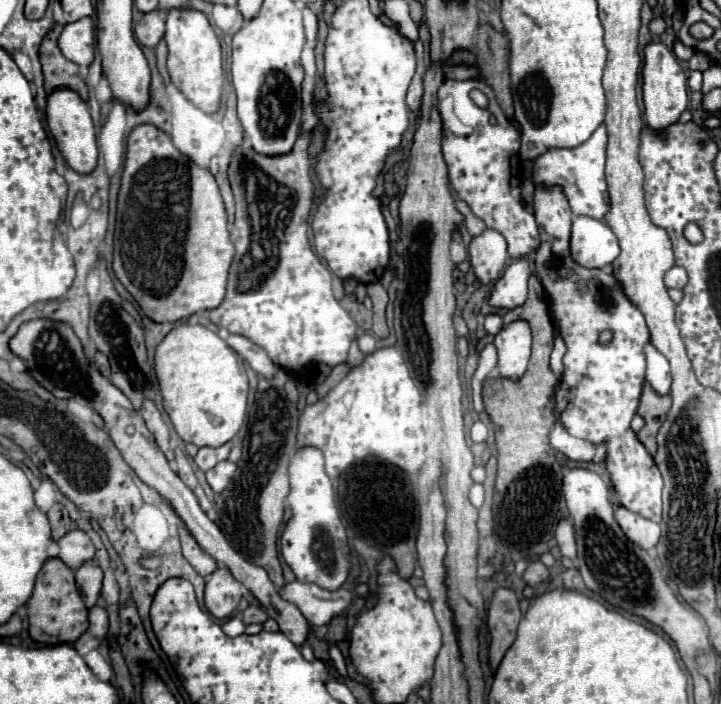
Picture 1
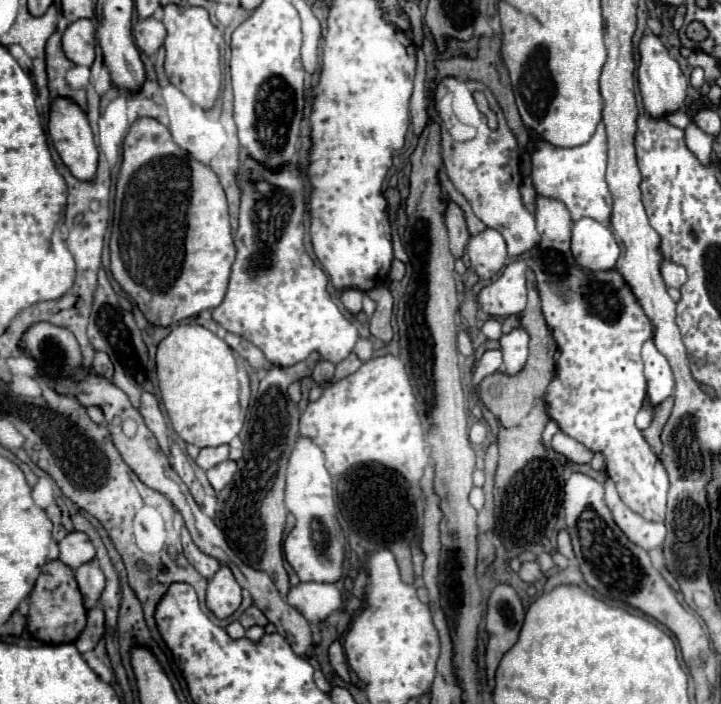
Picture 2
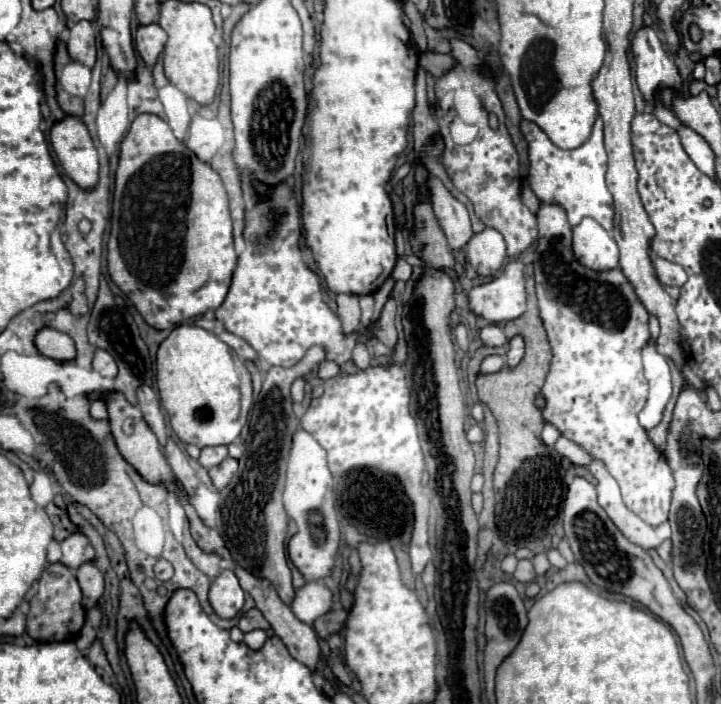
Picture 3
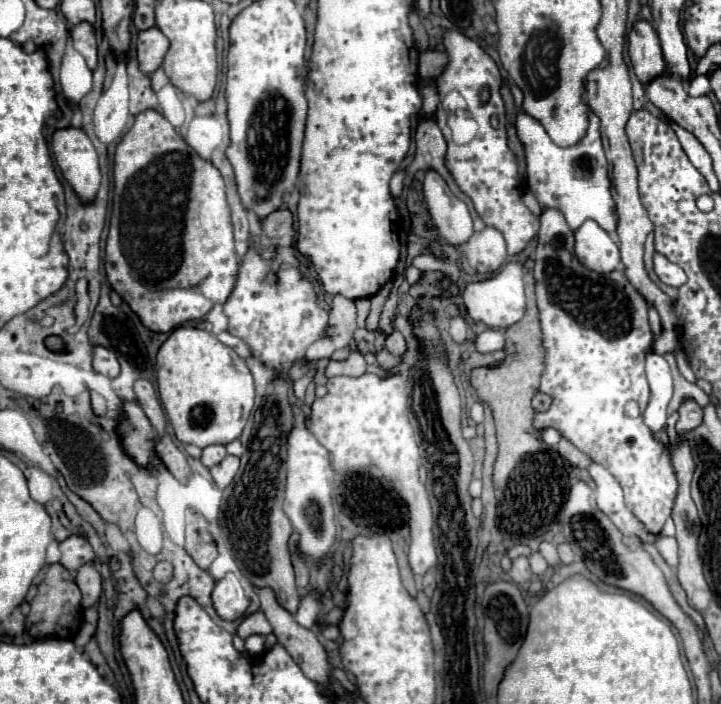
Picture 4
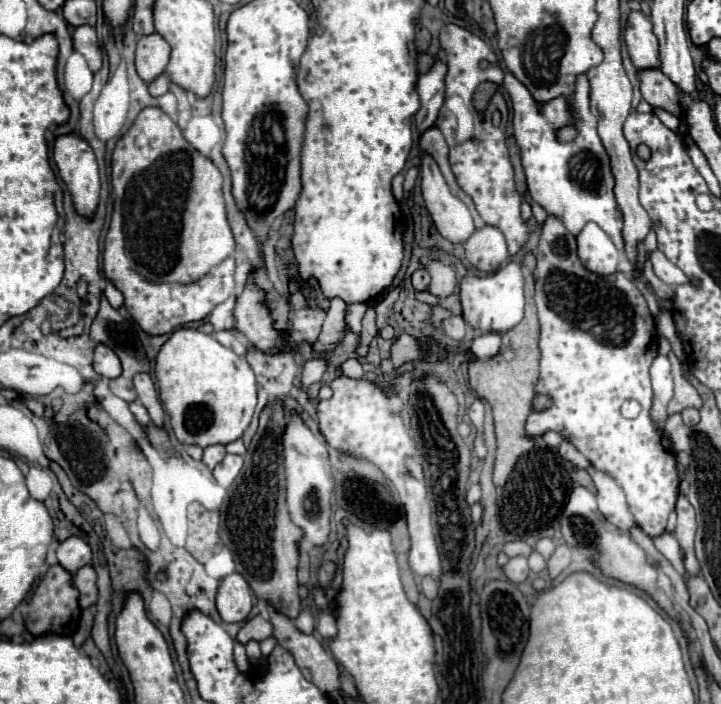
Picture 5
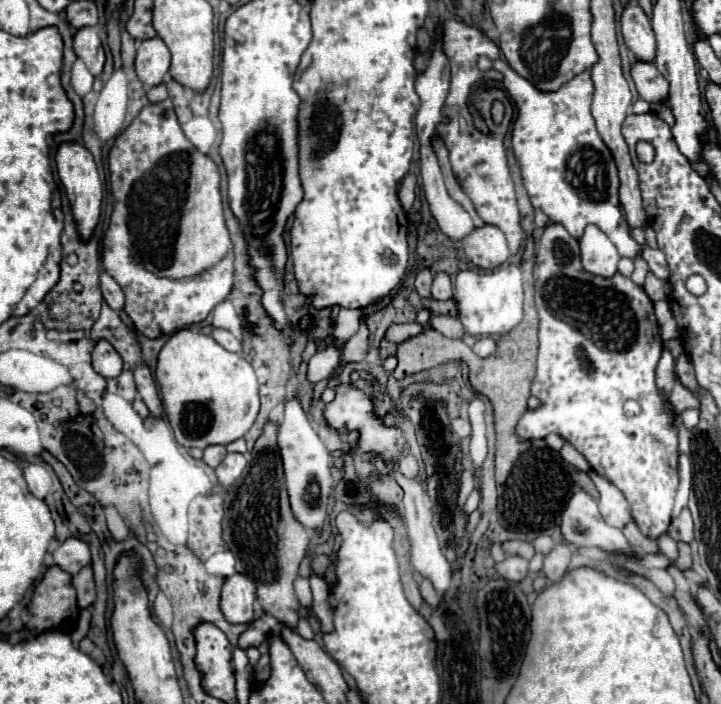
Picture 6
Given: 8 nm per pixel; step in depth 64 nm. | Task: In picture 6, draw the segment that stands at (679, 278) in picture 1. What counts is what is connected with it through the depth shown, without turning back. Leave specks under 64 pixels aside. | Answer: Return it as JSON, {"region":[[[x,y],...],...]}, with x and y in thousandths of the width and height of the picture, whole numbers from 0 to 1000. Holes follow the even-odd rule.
{"region":[[[699,82],[688,85],[685,97],[696,102],[696,119],[718,153],[718,168],[710,185],[710,213],[738,293],[749,295],[760,307],[763,318],[779,318],[799,341],[807,338],[816,318],[829,321],[857,352],[860,364],[890,364],[907,392],[926,398],[921,358],[915,358],[915,352],[902,352],[899,347],[885,347],[863,304],[857,281],[857,239],[818,162],[824,139],[818,99],[802,105],[771,131],[757,131],[713,102]]]}

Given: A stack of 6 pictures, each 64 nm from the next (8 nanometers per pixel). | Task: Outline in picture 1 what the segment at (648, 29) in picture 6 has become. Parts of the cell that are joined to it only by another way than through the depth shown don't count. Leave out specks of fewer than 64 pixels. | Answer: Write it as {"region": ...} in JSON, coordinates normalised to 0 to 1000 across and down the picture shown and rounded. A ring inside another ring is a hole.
{"region":[[[904,57],[893,68],[890,94],[890,139],[893,139],[893,168],[896,179],[904,185],[918,185],[940,170],[954,148],[954,111],[946,102],[938,80],[913,57]]]}

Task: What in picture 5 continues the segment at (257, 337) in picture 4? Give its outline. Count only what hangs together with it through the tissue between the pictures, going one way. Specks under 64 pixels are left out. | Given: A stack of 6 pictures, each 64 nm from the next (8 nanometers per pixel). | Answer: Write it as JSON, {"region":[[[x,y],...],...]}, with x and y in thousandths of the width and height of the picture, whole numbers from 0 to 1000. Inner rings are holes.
{"region":[[[411,401],[402,403],[402,432],[408,438],[408,452],[405,452],[405,472],[402,472],[402,486],[419,489],[419,486],[436,486],[444,474],[447,457],[449,457],[449,443],[436,440],[424,432],[422,420],[416,418],[416,406]],[[341,403],[336,420],[327,426],[325,438],[327,466],[344,480],[355,494],[380,503],[388,494],[391,477],[377,466],[374,443],[366,435],[366,415],[350,403]]]}

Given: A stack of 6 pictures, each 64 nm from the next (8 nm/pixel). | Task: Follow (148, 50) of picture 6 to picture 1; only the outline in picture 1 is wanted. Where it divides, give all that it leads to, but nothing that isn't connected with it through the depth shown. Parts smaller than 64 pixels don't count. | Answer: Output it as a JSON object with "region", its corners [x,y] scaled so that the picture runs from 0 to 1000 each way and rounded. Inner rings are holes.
{"region":[[[216,14],[208,20],[200,20],[186,34],[186,51],[194,65],[216,68],[216,63],[227,54],[227,26]]]}

